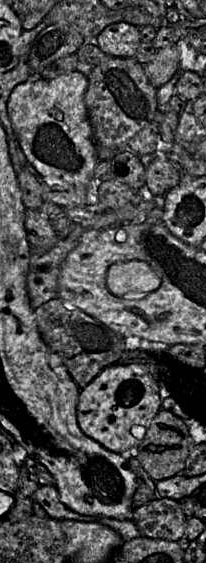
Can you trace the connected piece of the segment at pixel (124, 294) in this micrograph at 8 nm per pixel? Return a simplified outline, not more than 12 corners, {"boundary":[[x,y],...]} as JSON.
{"boundary":[[143,261],[111,265],[106,285],[116,297],[139,300],[159,275]]}

